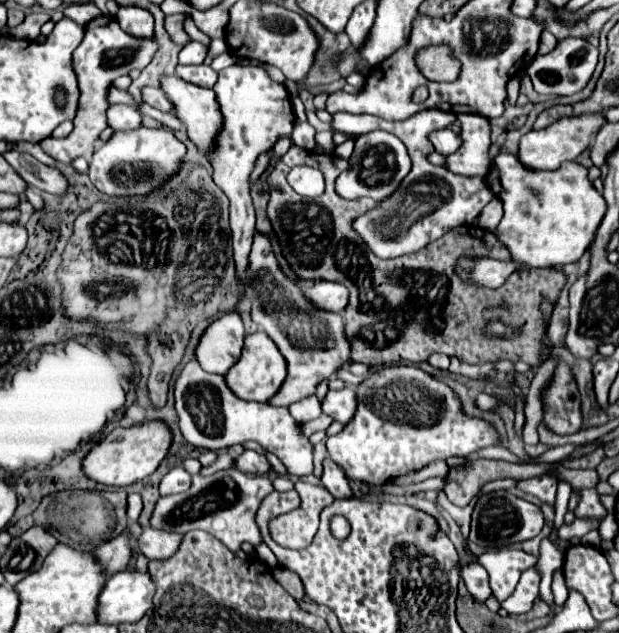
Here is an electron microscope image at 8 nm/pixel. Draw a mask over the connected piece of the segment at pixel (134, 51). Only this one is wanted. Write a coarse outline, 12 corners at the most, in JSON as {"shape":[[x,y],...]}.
{"shape":[[114,16],[86,24],[74,52],[80,106],[66,138],[40,142],[62,164],[94,152],[108,88],[144,70],[156,38],[122,32]]}

